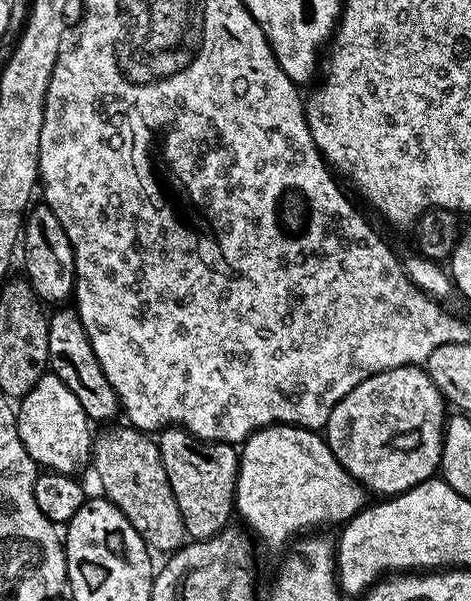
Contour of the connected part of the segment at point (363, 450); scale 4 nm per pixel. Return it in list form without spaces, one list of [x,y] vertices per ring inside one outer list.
[[[409,364],[369,376],[332,410],[324,439],[363,488],[382,498],[399,496],[439,471],[447,401],[425,367]]]

